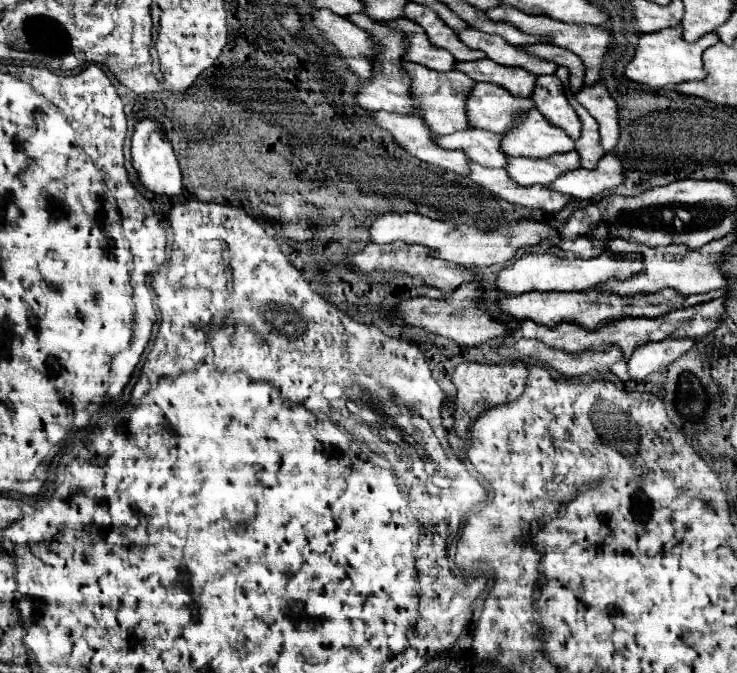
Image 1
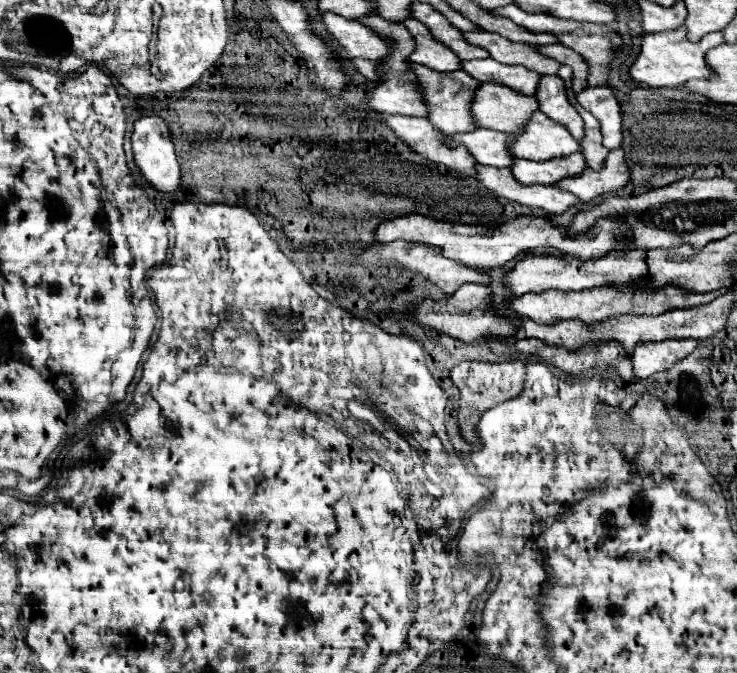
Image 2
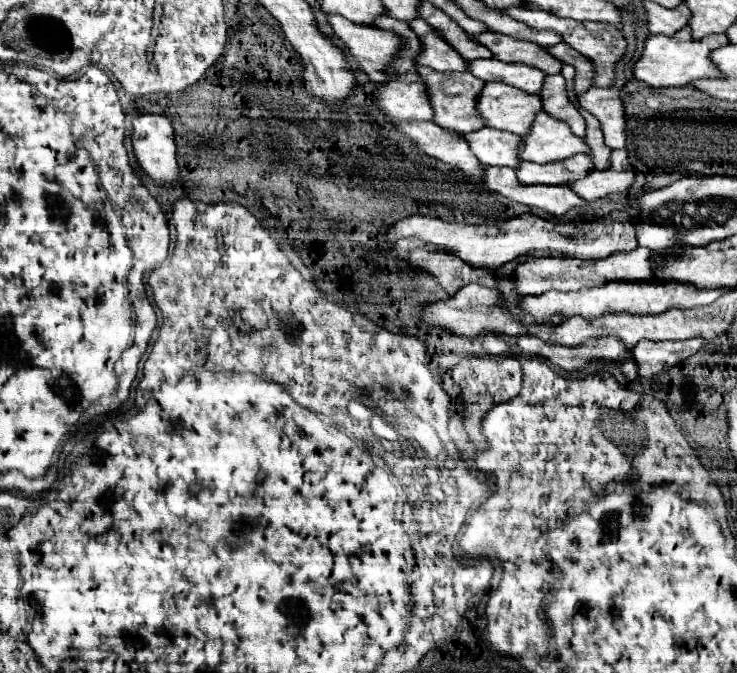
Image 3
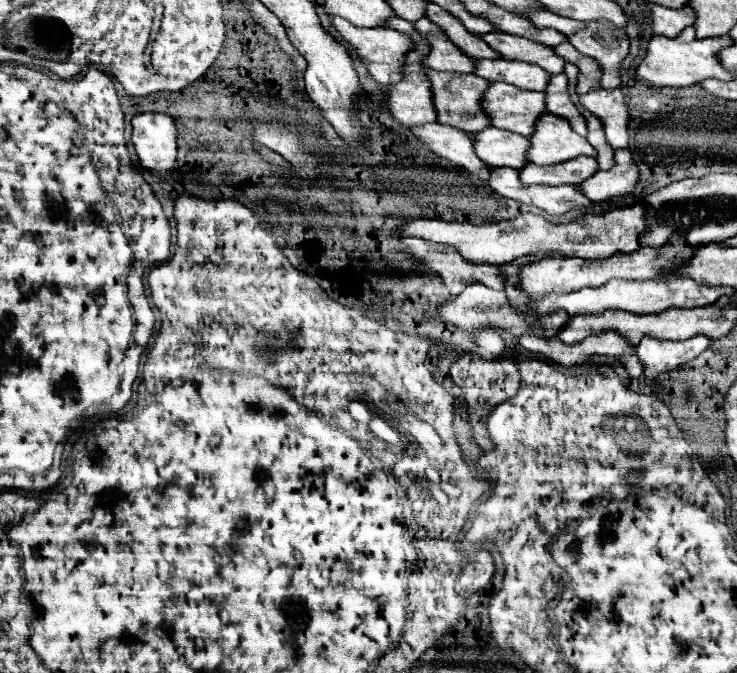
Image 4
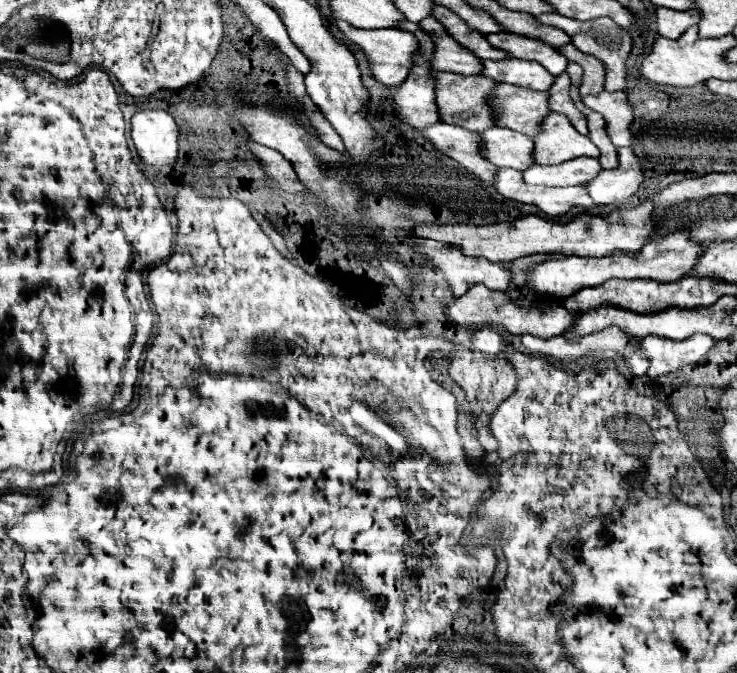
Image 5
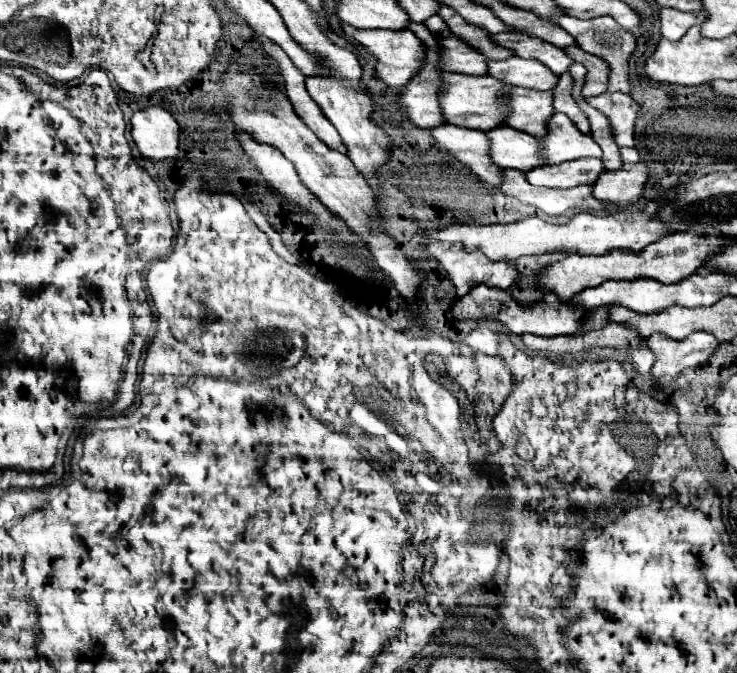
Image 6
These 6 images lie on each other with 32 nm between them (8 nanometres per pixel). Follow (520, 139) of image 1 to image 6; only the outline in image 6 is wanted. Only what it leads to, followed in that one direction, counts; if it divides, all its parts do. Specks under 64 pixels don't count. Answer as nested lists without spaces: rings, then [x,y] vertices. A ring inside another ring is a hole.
[[[556,112],[548,122],[548,134],[540,138],[540,148],[548,164],[562,164],[576,158],[594,156],[600,158],[600,146],[592,136],[582,134],[568,116]]]

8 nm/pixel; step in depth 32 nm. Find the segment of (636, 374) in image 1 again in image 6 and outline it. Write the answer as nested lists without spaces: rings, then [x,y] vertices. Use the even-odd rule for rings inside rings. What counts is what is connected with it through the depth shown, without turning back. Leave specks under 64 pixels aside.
[[[696,332],[684,340],[668,340],[668,336],[650,336],[646,346],[654,352],[656,362],[652,376],[678,376],[686,368],[698,368],[708,362],[720,342],[708,332]]]

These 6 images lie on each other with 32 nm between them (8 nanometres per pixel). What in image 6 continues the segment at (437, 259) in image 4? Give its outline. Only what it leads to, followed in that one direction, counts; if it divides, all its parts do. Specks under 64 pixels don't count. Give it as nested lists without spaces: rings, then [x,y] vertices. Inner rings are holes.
[[[430,240],[428,242],[428,250],[430,250],[430,254],[436,256],[440,266],[444,268],[446,278],[456,286],[458,298],[464,296],[476,284],[486,284],[486,286],[508,290],[508,288],[512,288],[518,282],[518,270],[516,270],[516,266],[510,260],[492,262],[482,252],[464,252],[462,244],[444,244],[444,242],[438,242],[438,240]]]

